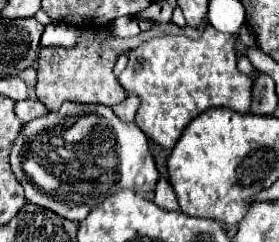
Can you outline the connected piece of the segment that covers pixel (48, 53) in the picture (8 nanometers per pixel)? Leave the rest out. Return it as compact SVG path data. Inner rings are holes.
M84 28L76 46L72 48L42 48L38 56L37 84L35 86L38 100L48 110L58 110L64 100L76 100L84 104L104 104L116 106L126 98L126 90L118 84L112 74L114 62L120 54L130 52L126 40L100 38L98 30Z

